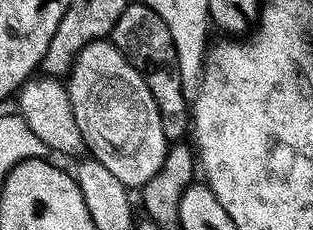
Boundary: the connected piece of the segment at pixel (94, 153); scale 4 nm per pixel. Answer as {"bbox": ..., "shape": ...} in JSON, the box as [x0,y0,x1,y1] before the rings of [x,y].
{"bbox":[66,39,170,190],"shape":[[[107,39],[90,41],[76,56],[66,76],[66,87],[70,106],[74,110],[74,122],[78,122],[84,147],[94,160],[101,162],[114,178],[132,190],[141,188],[158,174],[170,147],[162,130],[158,102],[154,102],[154,94],[150,94],[150,86],[146,86],[140,71],[120,53],[115,44]]]}

